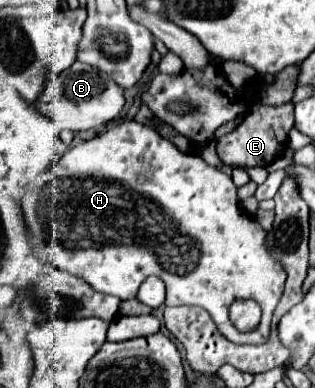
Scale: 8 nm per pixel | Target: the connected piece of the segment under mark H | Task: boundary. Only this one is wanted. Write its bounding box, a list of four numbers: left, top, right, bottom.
[21,121,287,343]

